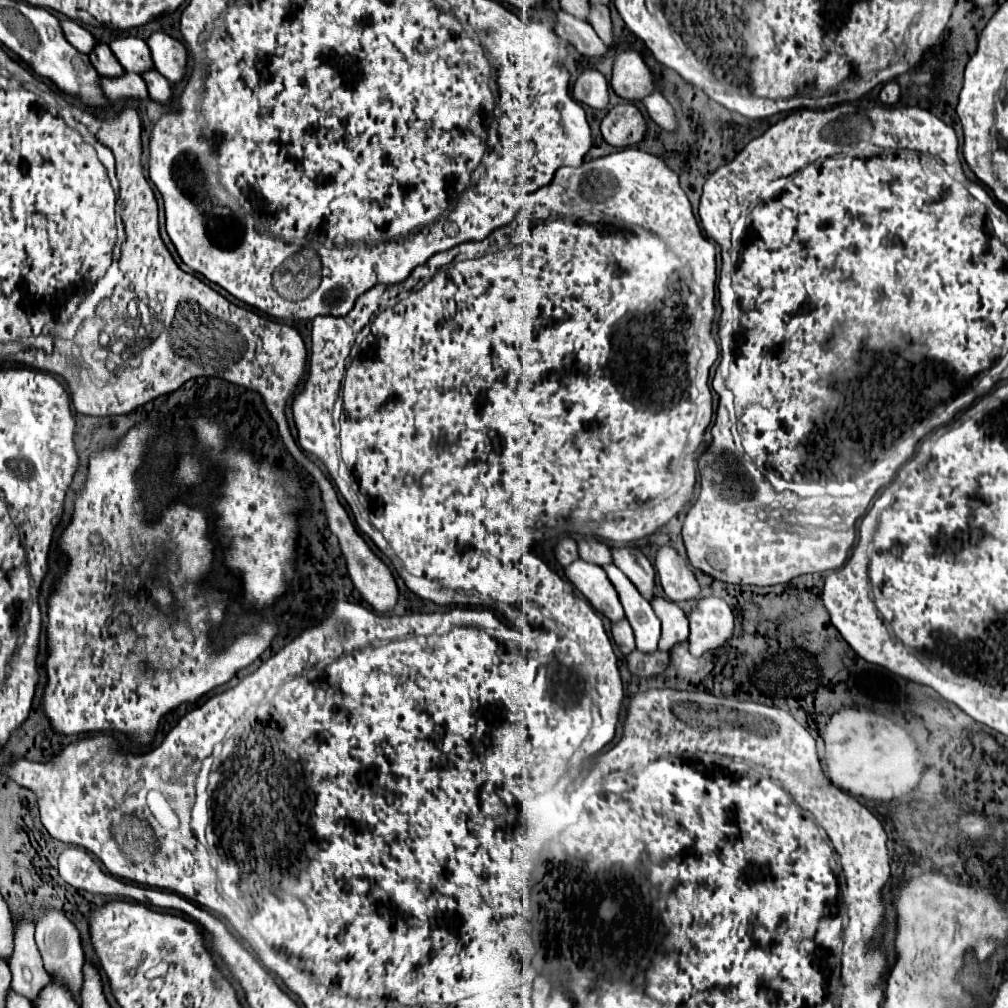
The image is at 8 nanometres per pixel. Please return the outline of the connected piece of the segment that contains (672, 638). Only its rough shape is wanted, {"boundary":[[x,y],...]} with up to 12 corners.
{"boundary":[[656,597],[662,651],[688,639],[688,619],[676,603]]}

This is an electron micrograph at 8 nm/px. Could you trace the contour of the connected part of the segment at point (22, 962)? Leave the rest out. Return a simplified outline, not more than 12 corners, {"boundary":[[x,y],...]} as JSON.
{"boundary":[[14,921],[12,989],[30,1003],[50,983],[30,921]]}

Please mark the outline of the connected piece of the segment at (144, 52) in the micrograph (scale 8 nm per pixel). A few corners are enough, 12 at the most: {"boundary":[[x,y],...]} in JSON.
{"boundary":[[138,37],[114,39],[110,49],[130,73],[156,69]]}

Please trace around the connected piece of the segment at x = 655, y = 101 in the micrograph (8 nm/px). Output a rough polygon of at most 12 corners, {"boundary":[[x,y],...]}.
{"boundary":[[654,91],[644,99],[648,115],[666,131],[678,129],[672,105]]}

